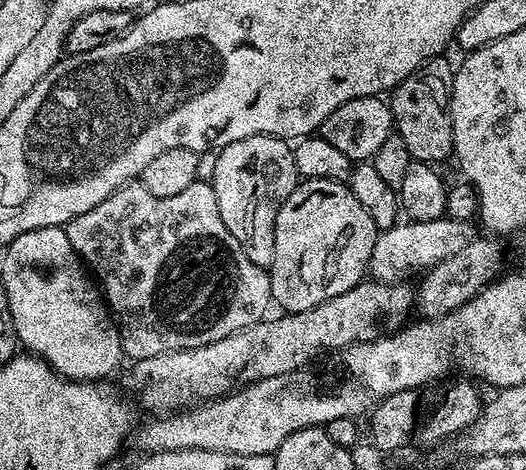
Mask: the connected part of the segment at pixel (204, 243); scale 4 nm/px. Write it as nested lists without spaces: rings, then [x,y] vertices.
[[[211,182],[191,183],[182,193],[152,199],[150,205],[112,207],[111,202],[99,203],[66,224],[70,245],[94,276],[120,328],[120,344],[129,360],[210,345],[261,322],[269,314],[268,306],[274,303],[272,276],[242,253],[242,245],[226,229]]]

